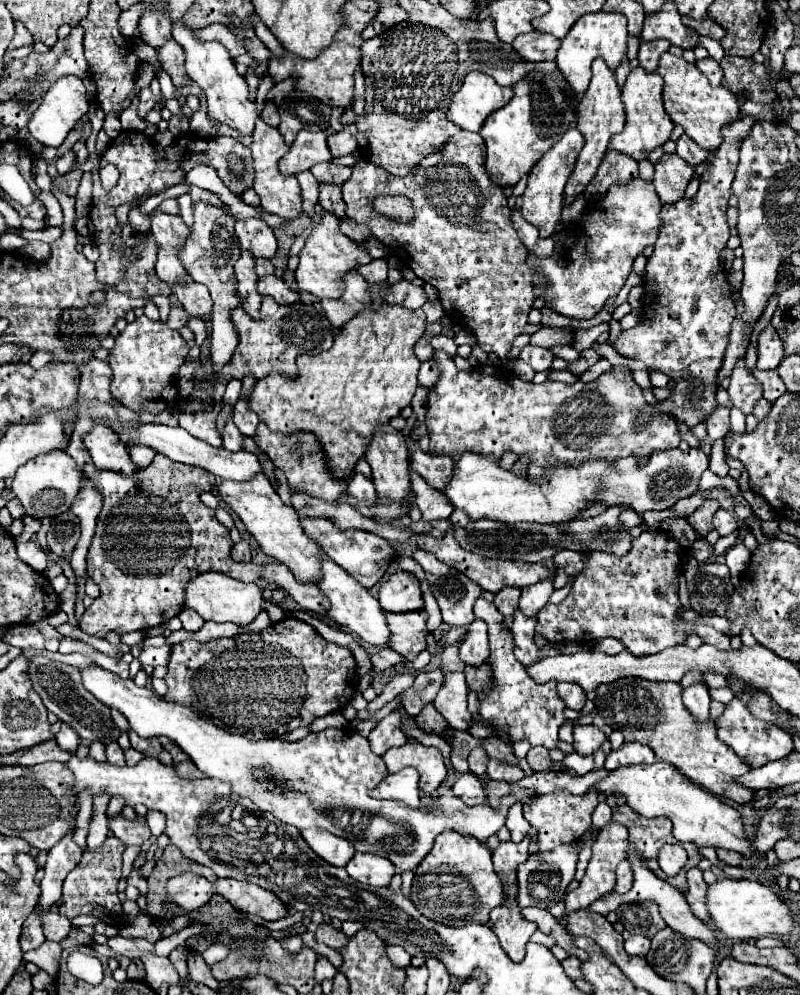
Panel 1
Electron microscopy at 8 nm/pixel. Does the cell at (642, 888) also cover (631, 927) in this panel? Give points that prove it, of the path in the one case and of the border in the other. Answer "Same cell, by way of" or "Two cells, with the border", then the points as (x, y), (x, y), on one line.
Two cells, with the border (615, 911), (624, 903), (651, 901), (654, 902), (654, 905), (658, 906), (660, 915), (667, 923), (667, 926)

